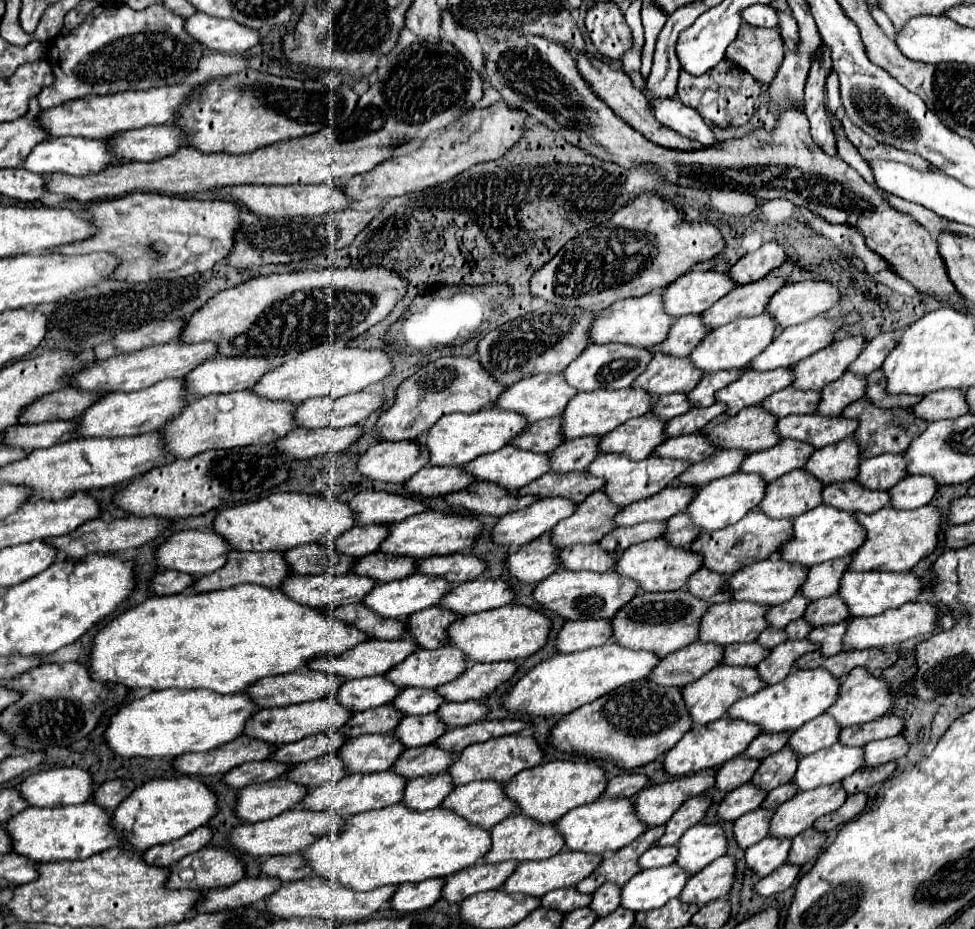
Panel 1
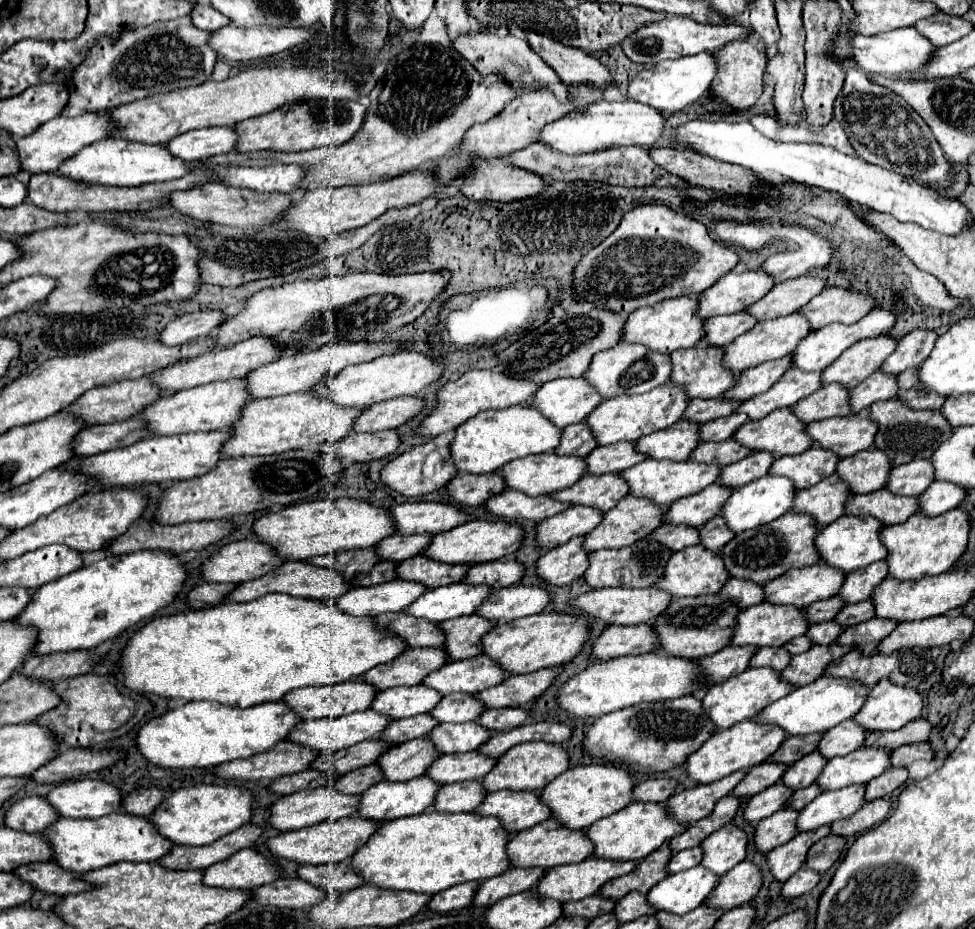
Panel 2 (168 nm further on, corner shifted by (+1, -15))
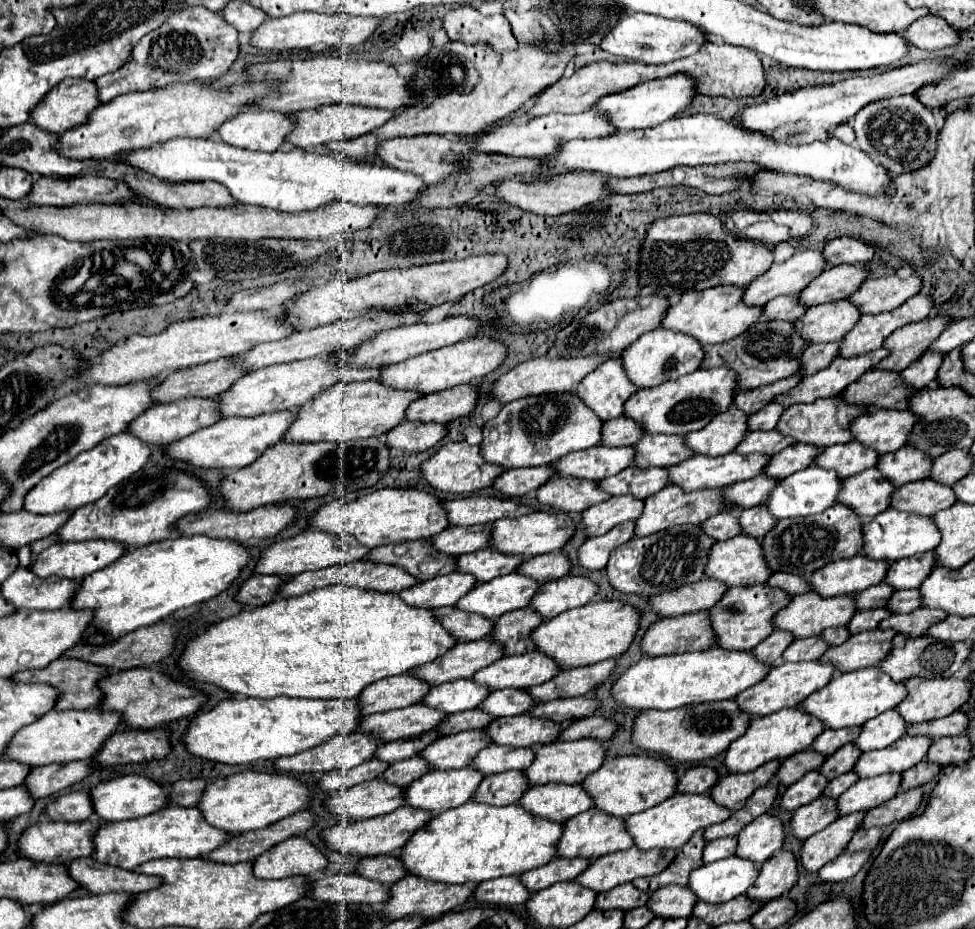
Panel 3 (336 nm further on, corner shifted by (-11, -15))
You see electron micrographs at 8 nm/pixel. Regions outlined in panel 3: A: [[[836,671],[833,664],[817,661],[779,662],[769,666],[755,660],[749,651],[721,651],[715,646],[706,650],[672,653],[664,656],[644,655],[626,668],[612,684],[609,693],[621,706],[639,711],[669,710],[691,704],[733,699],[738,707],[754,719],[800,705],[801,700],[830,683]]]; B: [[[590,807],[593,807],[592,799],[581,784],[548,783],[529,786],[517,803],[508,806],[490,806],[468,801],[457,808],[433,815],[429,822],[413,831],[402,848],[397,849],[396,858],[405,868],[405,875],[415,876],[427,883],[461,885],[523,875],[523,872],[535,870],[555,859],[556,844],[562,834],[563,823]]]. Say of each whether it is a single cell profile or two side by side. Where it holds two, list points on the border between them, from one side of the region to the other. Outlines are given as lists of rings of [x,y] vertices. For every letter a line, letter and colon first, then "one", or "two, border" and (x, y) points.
A: two, border (770, 666), (756, 683), (746, 687), (732, 698)
B: two, border (516, 803), (532, 815), (562, 823)

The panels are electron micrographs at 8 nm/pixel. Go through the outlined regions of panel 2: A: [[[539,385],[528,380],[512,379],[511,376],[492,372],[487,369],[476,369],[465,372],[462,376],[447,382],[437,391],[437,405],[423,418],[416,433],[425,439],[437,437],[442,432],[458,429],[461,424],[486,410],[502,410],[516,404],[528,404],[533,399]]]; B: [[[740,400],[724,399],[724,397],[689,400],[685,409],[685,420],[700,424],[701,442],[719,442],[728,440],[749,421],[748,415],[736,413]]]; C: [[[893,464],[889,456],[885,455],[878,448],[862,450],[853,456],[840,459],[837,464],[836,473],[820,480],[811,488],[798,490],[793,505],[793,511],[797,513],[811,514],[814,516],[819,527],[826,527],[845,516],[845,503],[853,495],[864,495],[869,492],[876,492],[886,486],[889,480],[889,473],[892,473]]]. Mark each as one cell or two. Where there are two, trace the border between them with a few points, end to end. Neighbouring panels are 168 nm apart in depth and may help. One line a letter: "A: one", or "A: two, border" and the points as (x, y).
A: one
B: two, border (735, 411), (728, 415), (705, 421), (700, 425)
C: two, border (836, 472), (844, 483), (853, 494)

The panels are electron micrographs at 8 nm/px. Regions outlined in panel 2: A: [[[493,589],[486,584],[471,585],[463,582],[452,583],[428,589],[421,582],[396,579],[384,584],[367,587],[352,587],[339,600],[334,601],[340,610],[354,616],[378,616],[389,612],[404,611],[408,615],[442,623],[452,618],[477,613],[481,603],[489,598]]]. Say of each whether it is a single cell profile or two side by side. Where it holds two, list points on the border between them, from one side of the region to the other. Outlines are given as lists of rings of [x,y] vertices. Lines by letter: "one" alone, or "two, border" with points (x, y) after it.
A: two, border (428, 590), (415, 600), (402, 610)

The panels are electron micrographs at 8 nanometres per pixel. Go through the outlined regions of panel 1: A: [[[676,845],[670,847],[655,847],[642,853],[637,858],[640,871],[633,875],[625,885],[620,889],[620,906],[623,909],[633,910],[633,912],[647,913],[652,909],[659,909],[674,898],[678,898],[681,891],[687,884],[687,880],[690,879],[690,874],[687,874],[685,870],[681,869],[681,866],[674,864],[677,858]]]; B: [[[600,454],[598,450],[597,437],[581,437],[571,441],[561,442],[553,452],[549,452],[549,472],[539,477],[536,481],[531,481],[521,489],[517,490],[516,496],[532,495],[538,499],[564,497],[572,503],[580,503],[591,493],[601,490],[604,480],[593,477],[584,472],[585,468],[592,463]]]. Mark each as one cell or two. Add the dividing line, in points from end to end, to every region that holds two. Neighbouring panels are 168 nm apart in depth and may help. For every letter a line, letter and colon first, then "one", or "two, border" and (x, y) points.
A: two, border (673, 864), (656, 866), (640, 870)
B: two, border (583, 471), (572, 471), (564, 474), (549, 472)

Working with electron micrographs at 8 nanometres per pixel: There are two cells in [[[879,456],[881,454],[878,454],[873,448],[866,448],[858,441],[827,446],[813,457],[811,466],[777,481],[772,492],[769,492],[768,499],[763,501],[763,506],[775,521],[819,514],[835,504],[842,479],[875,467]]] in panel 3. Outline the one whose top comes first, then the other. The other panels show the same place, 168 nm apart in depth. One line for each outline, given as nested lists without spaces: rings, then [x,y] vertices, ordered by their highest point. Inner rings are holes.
[[[848,441],[821,449],[813,457],[812,465],[836,472],[838,478],[846,479],[868,468],[875,467],[878,454],[873,448],[866,448],[858,441]]]
[[[811,465],[777,481],[772,492],[769,492],[768,499],[763,501],[763,506],[775,521],[819,514],[835,504],[841,484],[842,479],[838,478],[836,472]]]

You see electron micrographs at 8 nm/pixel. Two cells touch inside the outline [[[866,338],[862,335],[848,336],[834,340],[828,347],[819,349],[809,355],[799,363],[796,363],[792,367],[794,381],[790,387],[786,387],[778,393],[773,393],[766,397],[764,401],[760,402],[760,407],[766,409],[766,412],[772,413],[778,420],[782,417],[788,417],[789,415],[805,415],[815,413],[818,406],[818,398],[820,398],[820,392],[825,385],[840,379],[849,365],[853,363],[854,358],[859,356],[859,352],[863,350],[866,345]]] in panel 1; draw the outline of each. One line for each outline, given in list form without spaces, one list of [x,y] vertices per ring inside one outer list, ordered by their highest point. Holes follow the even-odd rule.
[[[860,334],[834,340],[828,347],[819,349],[792,367],[794,381],[790,387],[798,391],[821,392],[825,385],[847,372],[866,342]]]
[[[786,387],[778,393],[773,393],[760,402],[760,407],[772,413],[778,420],[789,415],[805,415],[815,413],[820,392],[798,391]]]

